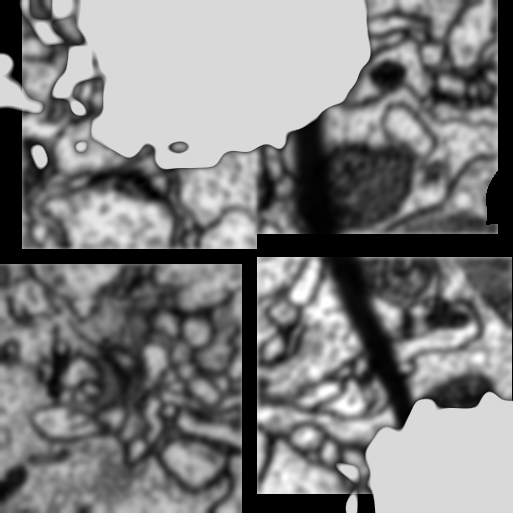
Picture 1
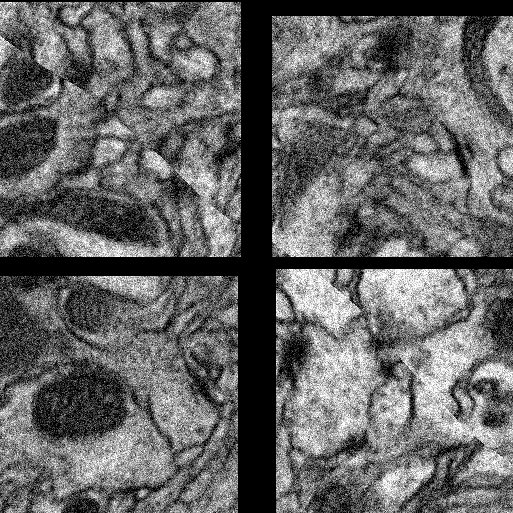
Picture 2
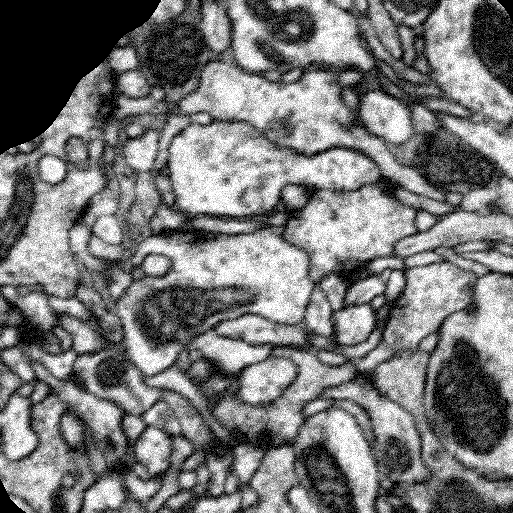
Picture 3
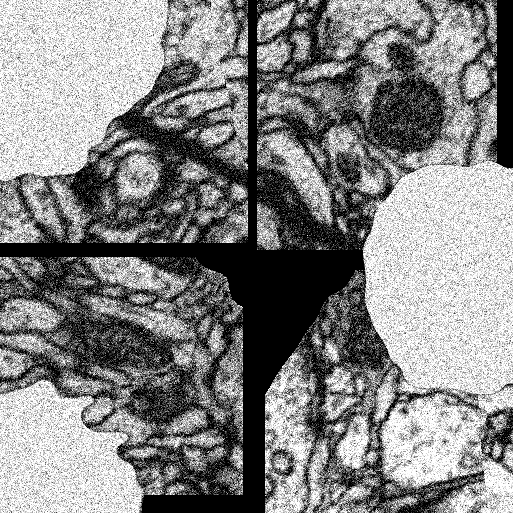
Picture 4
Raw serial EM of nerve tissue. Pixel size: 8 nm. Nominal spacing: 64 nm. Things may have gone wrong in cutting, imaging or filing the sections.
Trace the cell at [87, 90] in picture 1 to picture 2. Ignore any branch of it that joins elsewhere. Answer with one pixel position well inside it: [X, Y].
[465, 400]

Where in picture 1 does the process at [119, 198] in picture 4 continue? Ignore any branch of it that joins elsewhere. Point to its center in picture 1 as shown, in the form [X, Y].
[309, 438]

